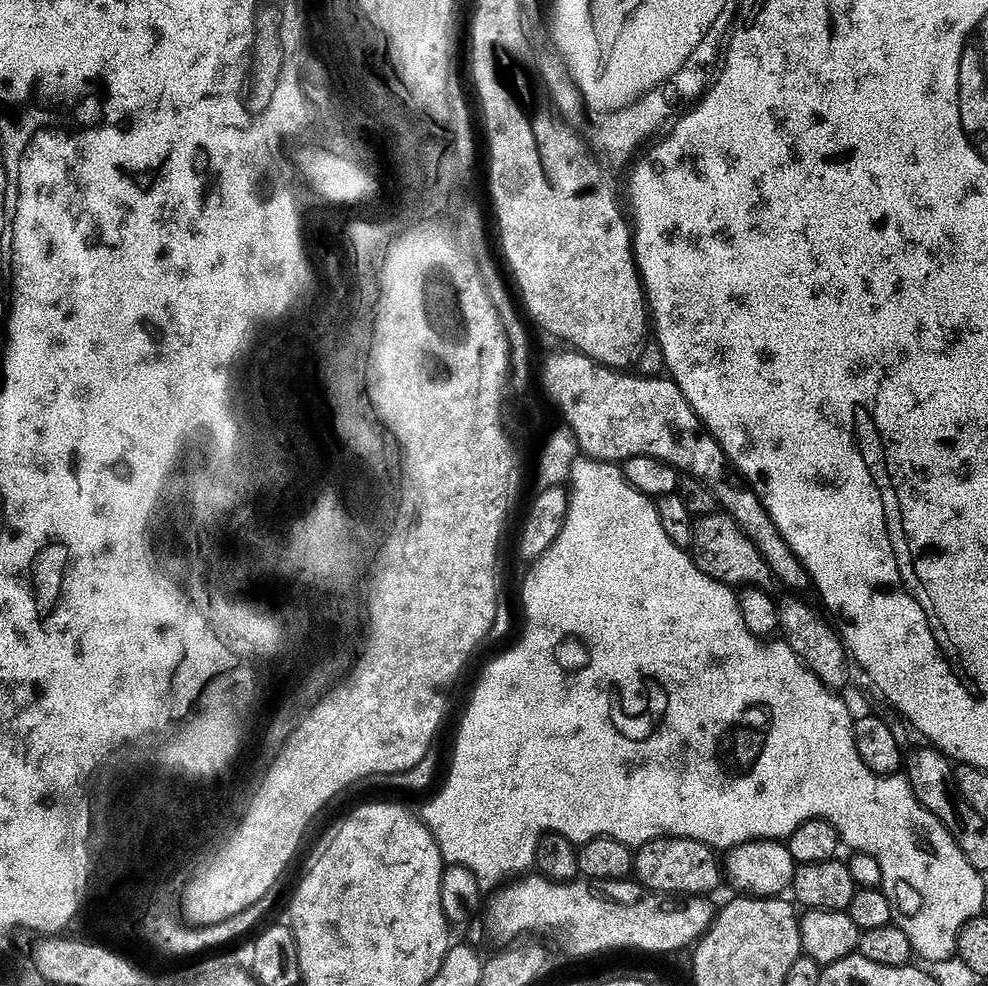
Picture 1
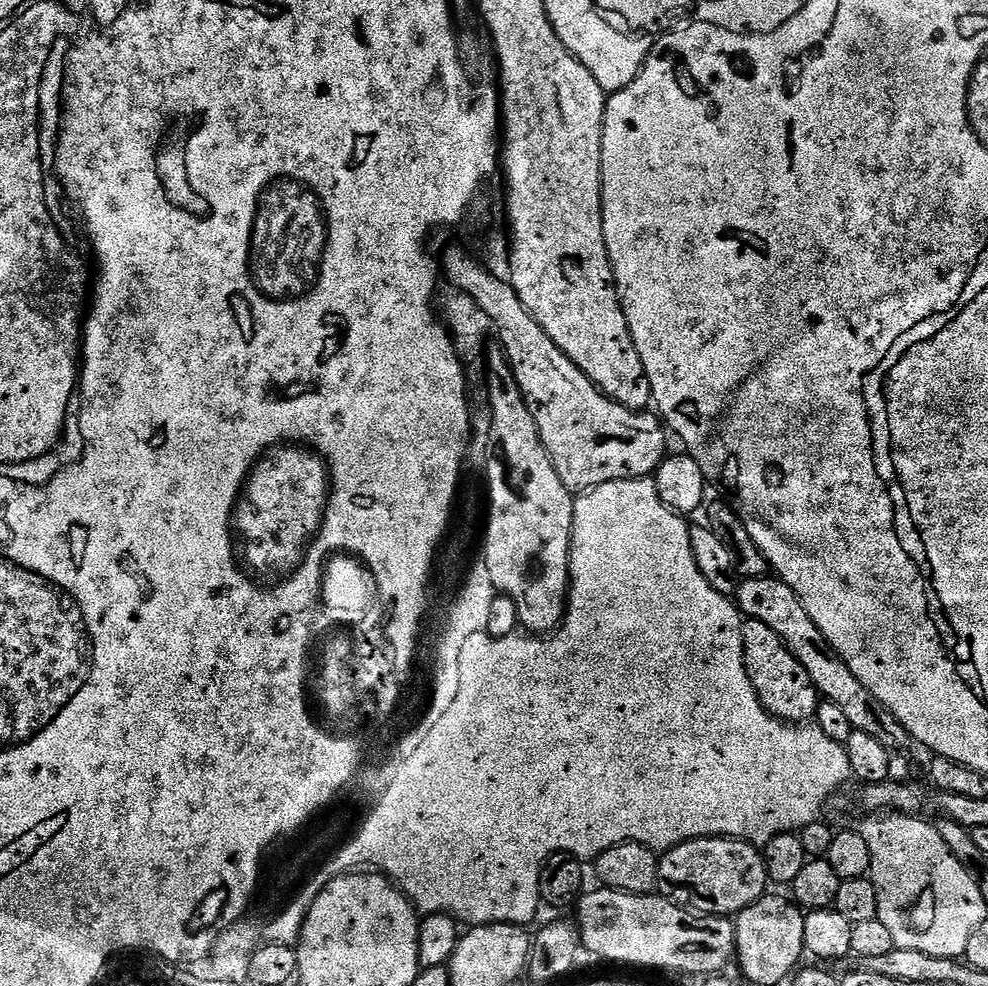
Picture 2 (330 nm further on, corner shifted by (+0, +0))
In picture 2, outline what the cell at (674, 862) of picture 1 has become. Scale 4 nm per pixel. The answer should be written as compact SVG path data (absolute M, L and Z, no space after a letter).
M723 836L687 840L669 848L659 861L659 895L674 904L691 906L700 914L735 917L765 895L767 888L764 887L770 884L761 849L745 840L730 840Z

